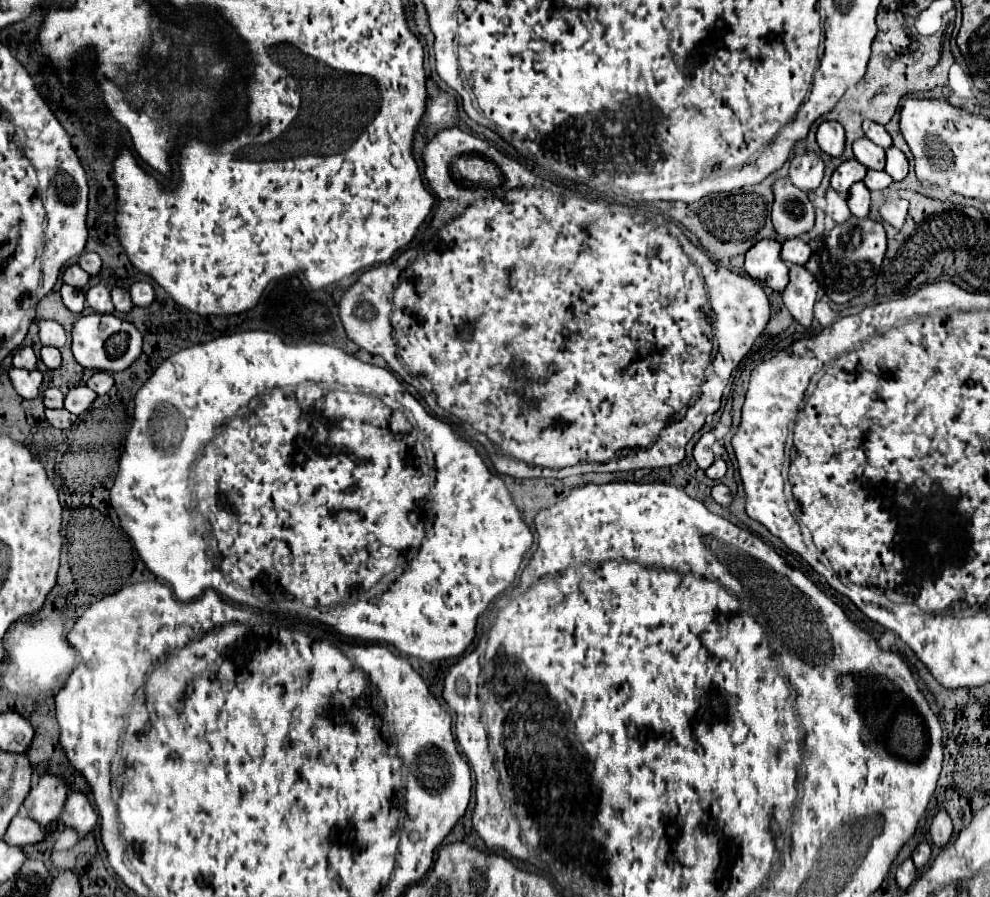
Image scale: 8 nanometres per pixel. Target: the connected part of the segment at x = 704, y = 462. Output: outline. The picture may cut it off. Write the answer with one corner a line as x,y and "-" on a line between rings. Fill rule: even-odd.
713,431
705,433
705,435
695,443
693,457
695,457
695,461
697,461
697,465
699,465
701,469
711,467
711,463
715,461
715,455
713,455
713,449
711,449
713,443
715,443
715,435
713,435

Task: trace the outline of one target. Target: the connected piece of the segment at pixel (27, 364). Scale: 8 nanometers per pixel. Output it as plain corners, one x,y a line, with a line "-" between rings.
21,347
15,355
13,355
13,365
17,369
27,369
27,371
33,371
37,369
37,357
33,353
31,347

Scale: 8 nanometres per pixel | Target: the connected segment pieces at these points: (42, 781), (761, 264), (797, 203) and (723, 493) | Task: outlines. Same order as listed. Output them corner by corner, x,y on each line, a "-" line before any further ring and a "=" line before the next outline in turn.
49,773
41,775
37,785
31,787
31,791
25,799
29,817
37,819
37,823
41,823
41,825
49,825
51,821
55,821
59,817
69,791
71,789
63,777
49,775
=
763,239
753,245
745,255
745,271
749,277
769,285
773,291
781,293
789,283
789,269
779,257
781,243
773,239
=
779,179
773,185
773,193
775,203
771,217
777,235
793,239
809,233
815,225
815,211
807,193
801,193
797,187
793,187
789,179
=
715,485
713,489
711,489
711,495
713,495
713,499
719,503
719,505
723,505
723,507
727,507
727,505
731,505
733,503
733,495
731,495
731,491
729,491
729,487
727,485

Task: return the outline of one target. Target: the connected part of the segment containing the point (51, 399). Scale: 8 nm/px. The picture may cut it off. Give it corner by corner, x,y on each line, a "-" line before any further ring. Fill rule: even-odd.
47,389
43,393
43,403
47,409
61,409
63,407
63,399
65,395
59,389

